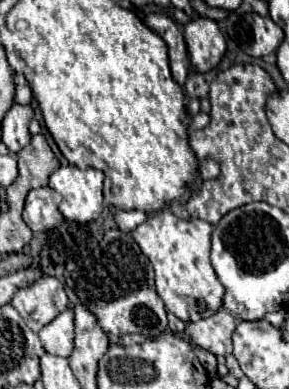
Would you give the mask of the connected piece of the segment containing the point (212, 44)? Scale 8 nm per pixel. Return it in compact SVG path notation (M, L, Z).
M211 19L189 21L183 27L183 35L187 41L191 67L197 73L207 73L221 63L227 45L225 45L225 37L219 31L215 21L211 21Z

